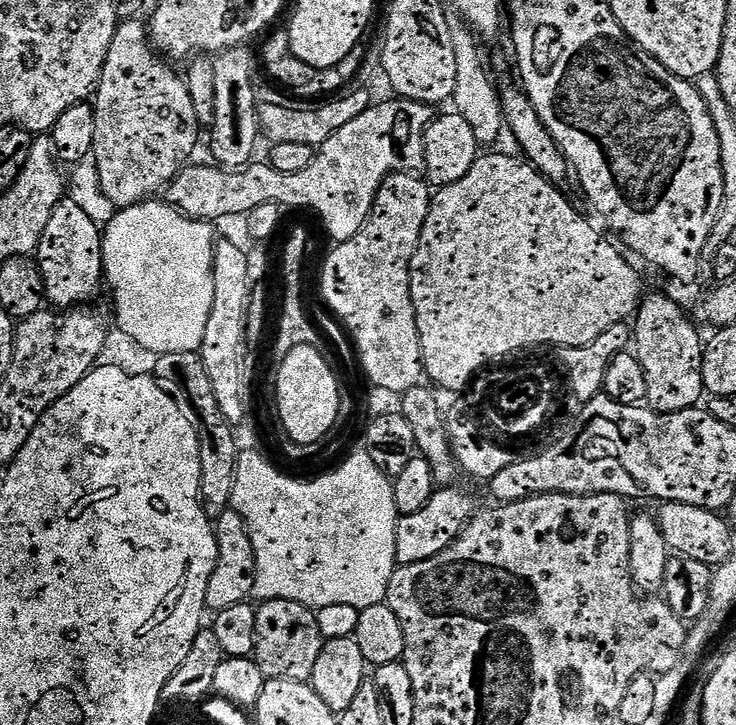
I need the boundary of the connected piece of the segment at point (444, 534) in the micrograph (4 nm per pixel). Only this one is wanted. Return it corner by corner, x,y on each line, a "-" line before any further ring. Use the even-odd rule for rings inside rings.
437,487
422,510
400,517
394,534
394,554
397,565
403,566
434,558
434,554
446,550
446,546
453,544
460,537
465,526
472,521
472,517
477,515
478,507
476,508
475,502
472,501
471,494
456,487

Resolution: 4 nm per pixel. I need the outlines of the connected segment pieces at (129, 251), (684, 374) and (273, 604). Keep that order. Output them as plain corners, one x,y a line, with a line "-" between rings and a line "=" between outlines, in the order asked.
152,198
142,204
121,208
103,229
103,255
106,284
112,287
116,303
115,327
130,334
139,345
159,354
165,352
199,352
206,334
206,322
214,306
213,225
191,220
167,202
=
645,295
634,317
634,351
646,370
646,404
653,412
681,412
705,399
701,329
668,296
=
265,600
256,608
254,659
265,678
311,681
318,654
324,645
315,611
289,600

